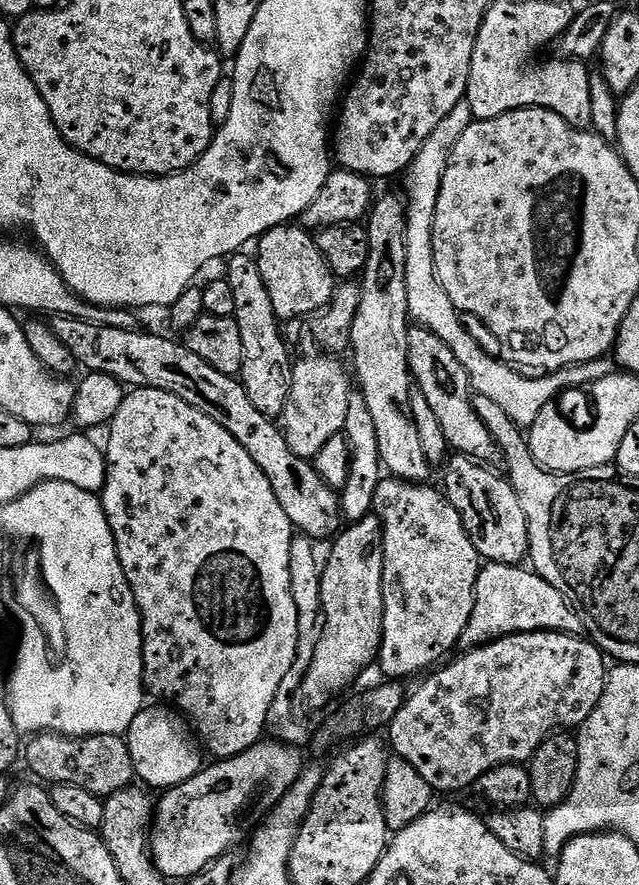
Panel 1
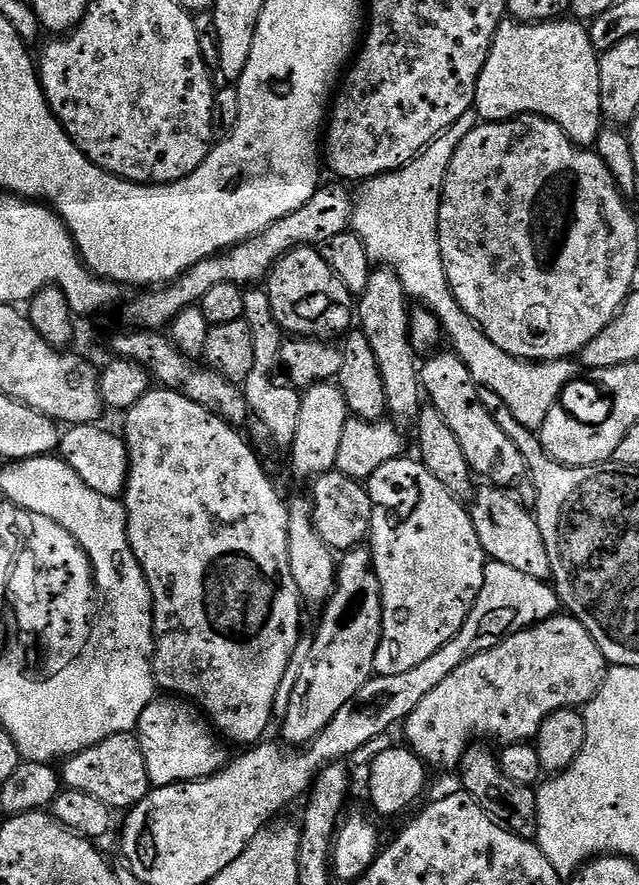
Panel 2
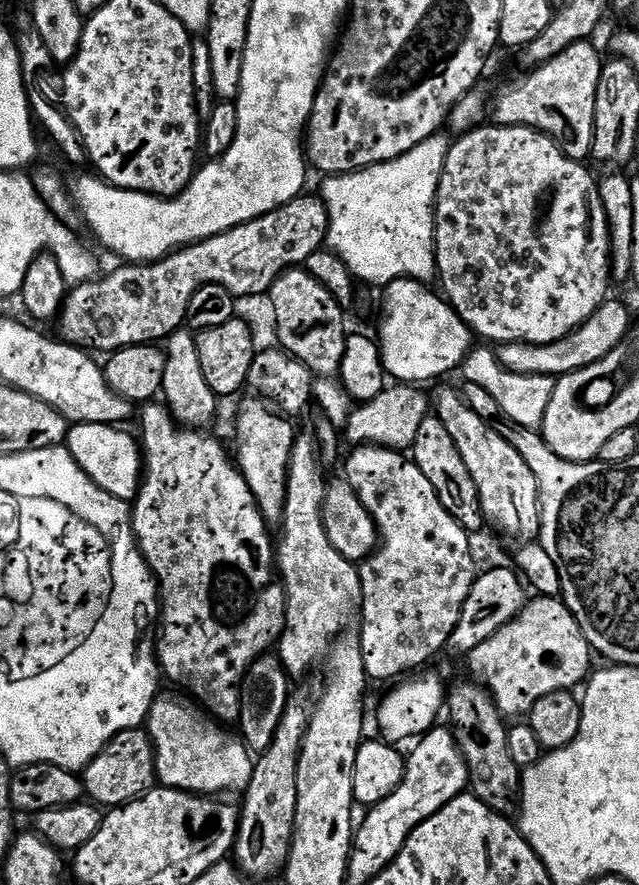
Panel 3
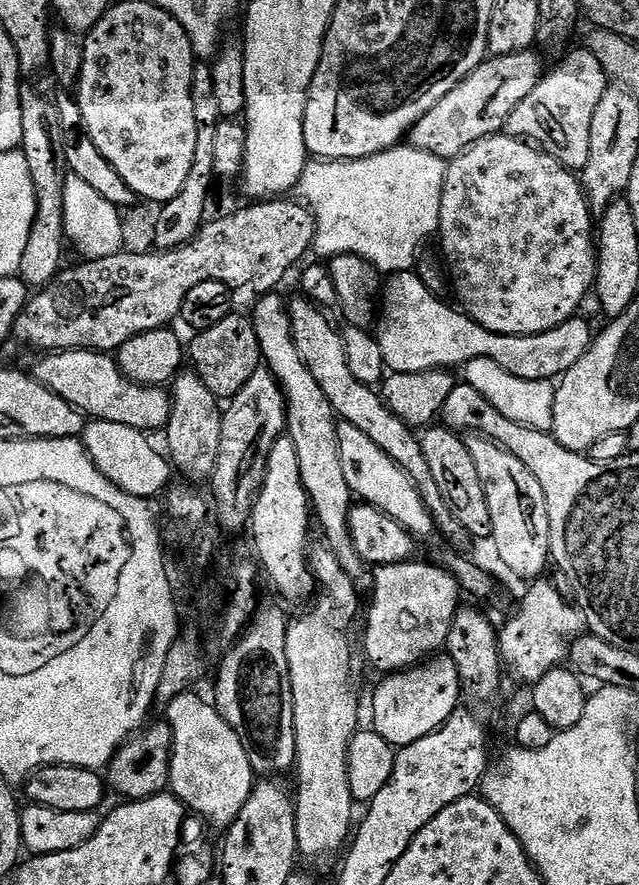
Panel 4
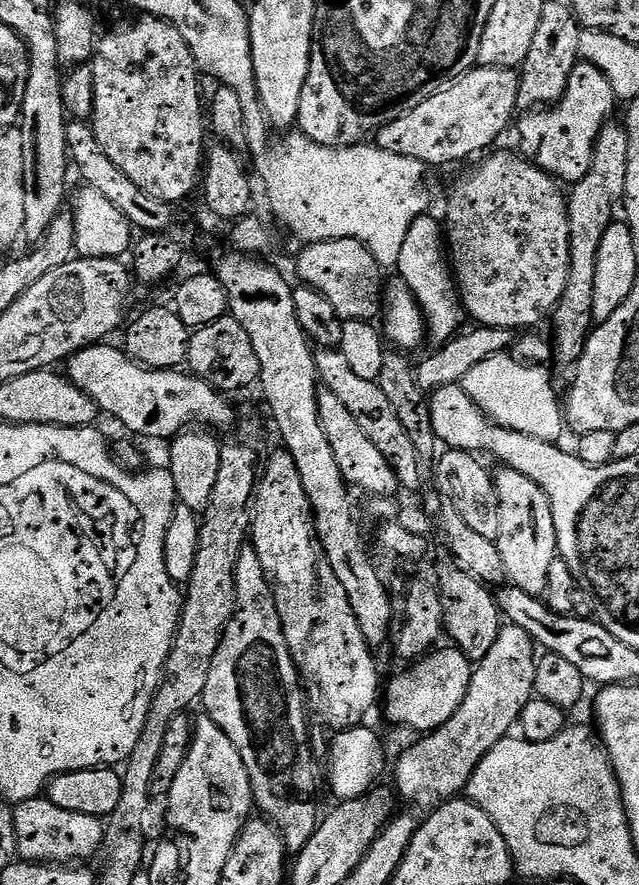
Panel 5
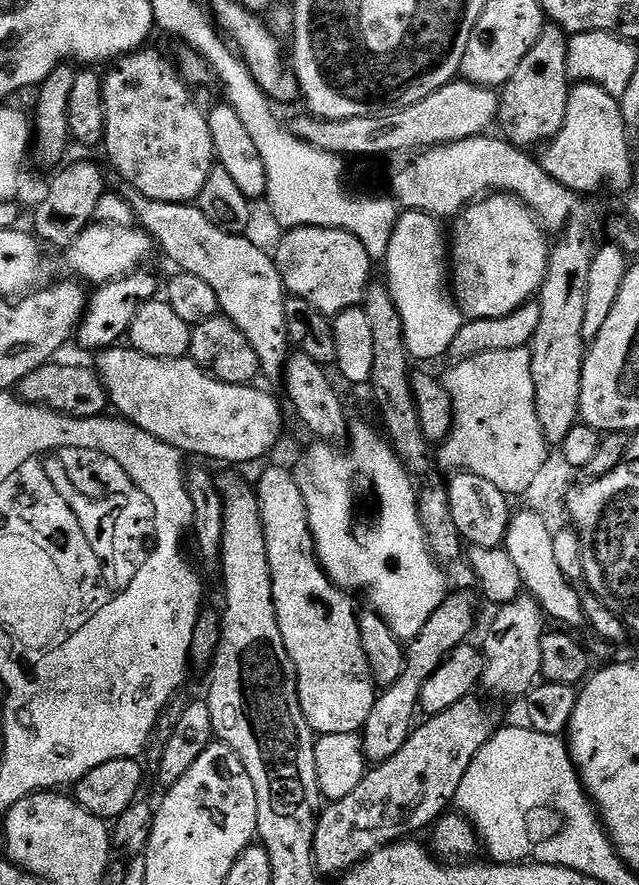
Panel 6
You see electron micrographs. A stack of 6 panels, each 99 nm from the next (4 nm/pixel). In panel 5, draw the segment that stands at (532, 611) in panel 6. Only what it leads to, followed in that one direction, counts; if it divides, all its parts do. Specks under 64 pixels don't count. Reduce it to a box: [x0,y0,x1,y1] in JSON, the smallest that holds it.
[395,623,538,814]

